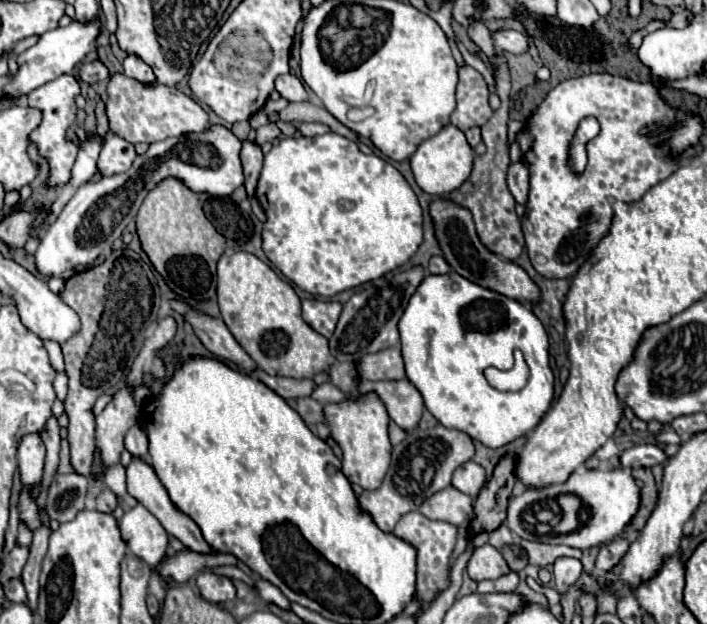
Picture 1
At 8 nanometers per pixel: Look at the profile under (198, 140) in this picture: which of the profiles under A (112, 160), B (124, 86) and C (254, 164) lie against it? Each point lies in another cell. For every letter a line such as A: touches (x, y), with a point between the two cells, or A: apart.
A: touches (122, 171)
B: touches (182, 134)
C: touches (241, 163)

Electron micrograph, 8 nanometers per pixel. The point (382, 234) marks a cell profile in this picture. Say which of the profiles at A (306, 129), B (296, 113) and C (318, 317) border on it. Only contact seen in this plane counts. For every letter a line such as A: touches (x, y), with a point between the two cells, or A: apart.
A: touches (315, 135)
B: touches (344, 136)
C: touches (322, 297)

